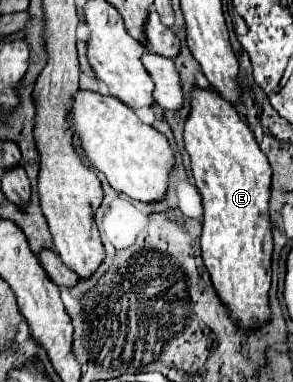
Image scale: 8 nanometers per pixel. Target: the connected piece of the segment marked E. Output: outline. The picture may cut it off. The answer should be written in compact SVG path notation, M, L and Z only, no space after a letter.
M192 87L190 113L184 123L184 147L190 155L192 173L202 195L204 221L202 221L202 259L212 277L214 289L224 305L228 305L230 315L242 327L258 327L258 323L268 321L268 289L272 279L270 259L272 259L272 223L268 217L270 199L270 163L254 139L248 123L242 121L236 105L226 101L212 87L202 89Z

